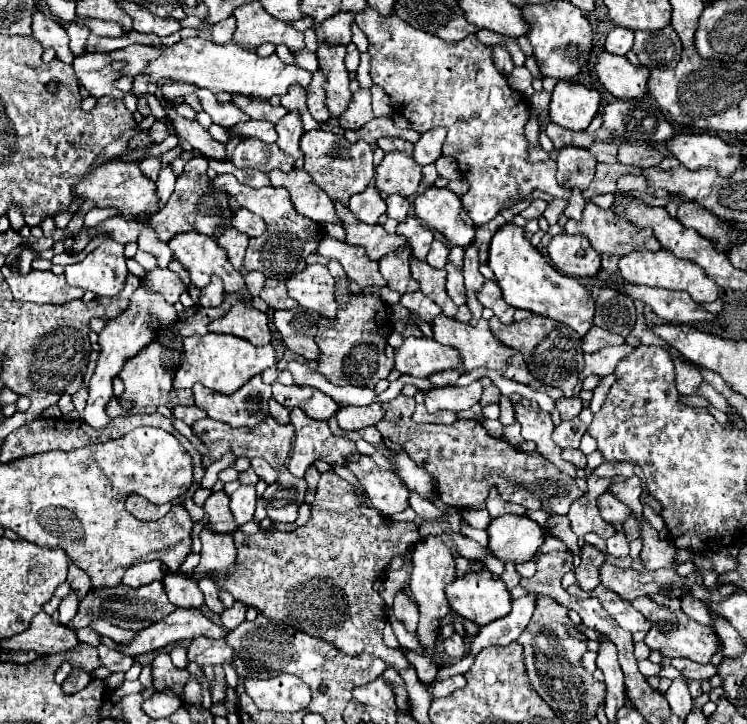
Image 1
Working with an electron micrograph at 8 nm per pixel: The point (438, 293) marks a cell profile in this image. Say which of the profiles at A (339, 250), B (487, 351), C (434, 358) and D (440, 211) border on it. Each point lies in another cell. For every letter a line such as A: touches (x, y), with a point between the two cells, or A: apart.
A: apart
B: touches (448, 316)
C: apart
D: apart

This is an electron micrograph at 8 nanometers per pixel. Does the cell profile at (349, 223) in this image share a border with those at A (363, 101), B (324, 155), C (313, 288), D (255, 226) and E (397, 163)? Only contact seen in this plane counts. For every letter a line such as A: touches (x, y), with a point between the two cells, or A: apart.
A: apart
B: touches (341, 204)
C: apart
D: apart
E: apart

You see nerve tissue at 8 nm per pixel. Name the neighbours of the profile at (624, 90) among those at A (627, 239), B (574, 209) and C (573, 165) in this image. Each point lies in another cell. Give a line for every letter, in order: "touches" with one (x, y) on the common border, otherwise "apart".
A: apart
B: apart
C: apart

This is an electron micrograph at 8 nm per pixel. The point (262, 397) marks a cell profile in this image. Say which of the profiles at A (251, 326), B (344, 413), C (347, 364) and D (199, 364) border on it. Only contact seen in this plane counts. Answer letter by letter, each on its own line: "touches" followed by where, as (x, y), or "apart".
A: apart
B: apart
C: apart
D: touches (221, 392)

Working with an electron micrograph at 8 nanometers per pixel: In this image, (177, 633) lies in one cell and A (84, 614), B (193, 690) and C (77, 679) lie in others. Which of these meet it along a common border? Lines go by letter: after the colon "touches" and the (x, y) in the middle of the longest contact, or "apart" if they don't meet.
A: touches (156, 621)
B: apart
C: apart

